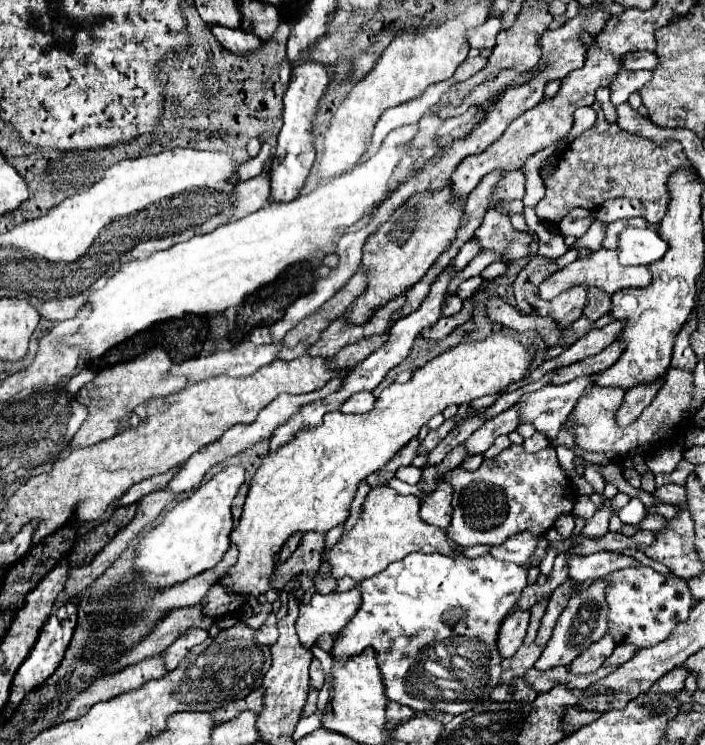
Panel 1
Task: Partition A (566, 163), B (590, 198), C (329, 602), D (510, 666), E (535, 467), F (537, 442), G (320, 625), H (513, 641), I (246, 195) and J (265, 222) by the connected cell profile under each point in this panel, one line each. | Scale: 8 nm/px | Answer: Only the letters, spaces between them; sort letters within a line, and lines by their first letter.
A B
C G
D
E
F
H
I
J

